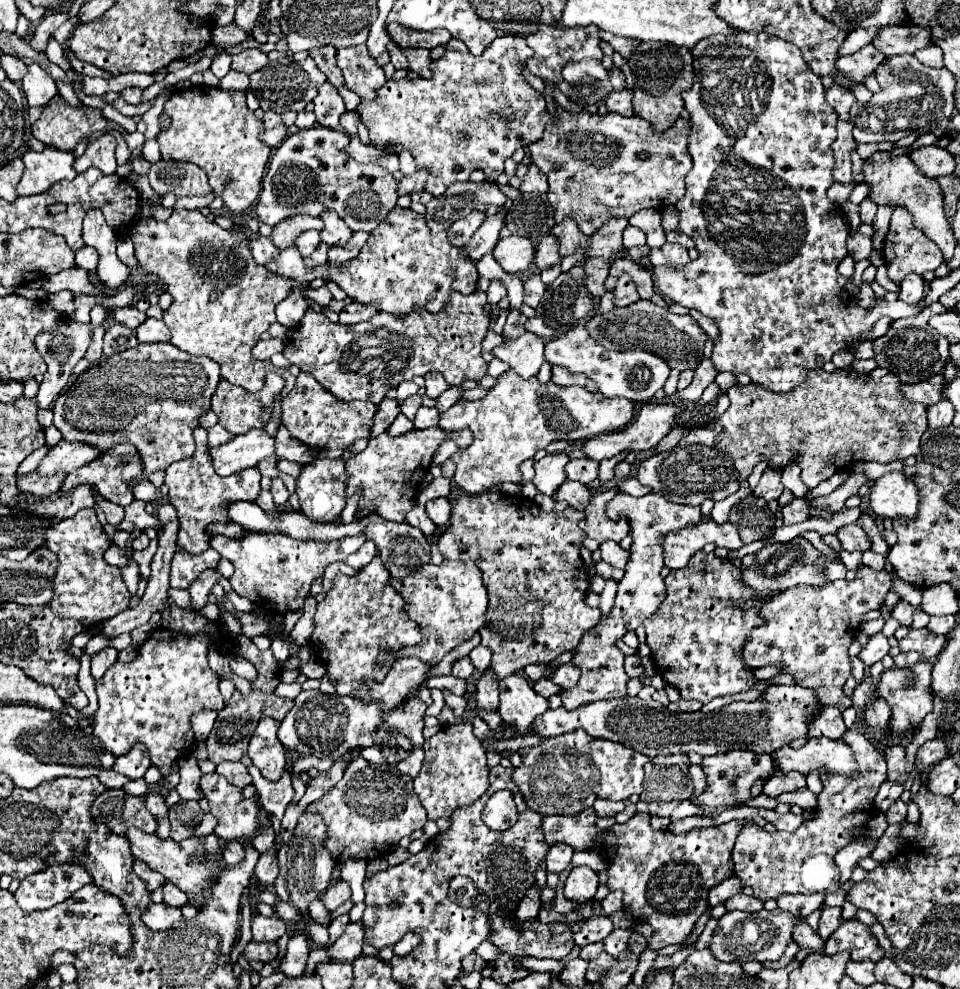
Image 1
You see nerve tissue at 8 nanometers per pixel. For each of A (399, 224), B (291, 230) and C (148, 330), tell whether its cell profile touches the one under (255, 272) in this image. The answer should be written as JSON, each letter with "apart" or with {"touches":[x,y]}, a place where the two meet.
{"A":{"touches":[279,275]},"B":"apart","C":{"touches":[168,329]}}

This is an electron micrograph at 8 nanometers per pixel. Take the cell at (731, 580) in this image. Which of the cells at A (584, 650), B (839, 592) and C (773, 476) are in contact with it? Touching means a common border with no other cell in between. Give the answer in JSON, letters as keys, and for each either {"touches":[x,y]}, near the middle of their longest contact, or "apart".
{"A":{"touches":[660,603]},"B":{"touches":[746,639]},"C":"apart"}

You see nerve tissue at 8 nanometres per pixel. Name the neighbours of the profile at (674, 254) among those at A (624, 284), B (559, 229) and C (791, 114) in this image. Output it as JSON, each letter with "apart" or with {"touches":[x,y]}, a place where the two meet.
{"A":"apart","B":"apart","C":{"touches":[671,266]}}

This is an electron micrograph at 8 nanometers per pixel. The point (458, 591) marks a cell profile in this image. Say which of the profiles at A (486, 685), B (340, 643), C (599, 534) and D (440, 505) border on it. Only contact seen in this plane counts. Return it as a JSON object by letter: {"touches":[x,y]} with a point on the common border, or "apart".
{"A":"apart","B":{"touches":[407,644]},"C":"apart","D":"apart"}

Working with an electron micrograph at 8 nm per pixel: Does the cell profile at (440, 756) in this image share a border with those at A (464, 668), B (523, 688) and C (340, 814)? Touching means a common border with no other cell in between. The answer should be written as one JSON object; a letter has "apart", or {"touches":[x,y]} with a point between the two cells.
{"A":"apart","B":"apart","C":{"touches":[419,800]}}

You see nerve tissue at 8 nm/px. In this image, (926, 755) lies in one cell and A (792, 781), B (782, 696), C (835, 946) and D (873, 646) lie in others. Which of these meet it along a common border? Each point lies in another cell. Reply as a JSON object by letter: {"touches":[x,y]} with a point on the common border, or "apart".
{"A":"apart","B":"apart","C":"apart","D":"apart"}

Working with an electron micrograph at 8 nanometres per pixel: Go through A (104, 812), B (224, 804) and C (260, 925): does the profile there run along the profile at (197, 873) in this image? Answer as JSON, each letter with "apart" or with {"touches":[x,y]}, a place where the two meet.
{"A":{"touches":[139,829]},"B":{"touches":[218,837]},"C":"apart"}

